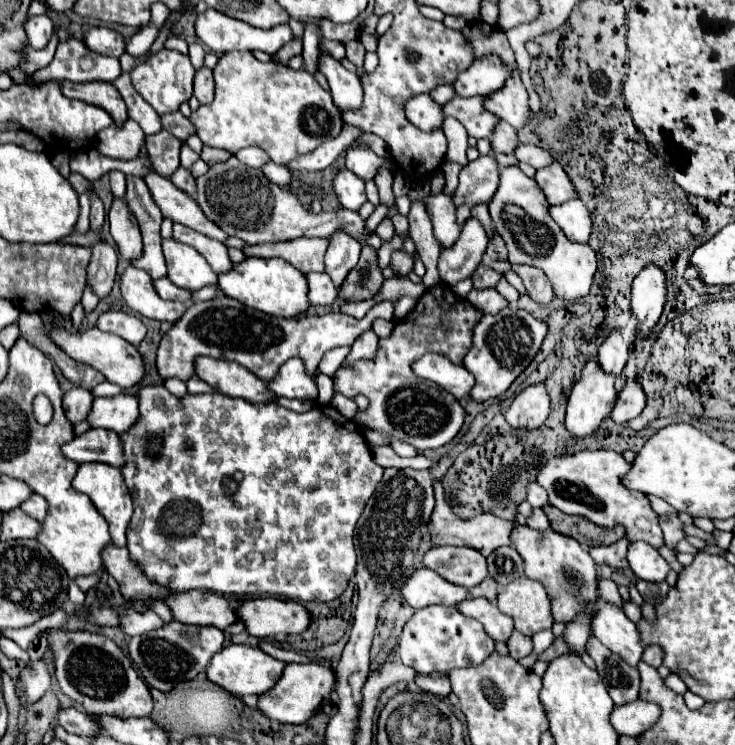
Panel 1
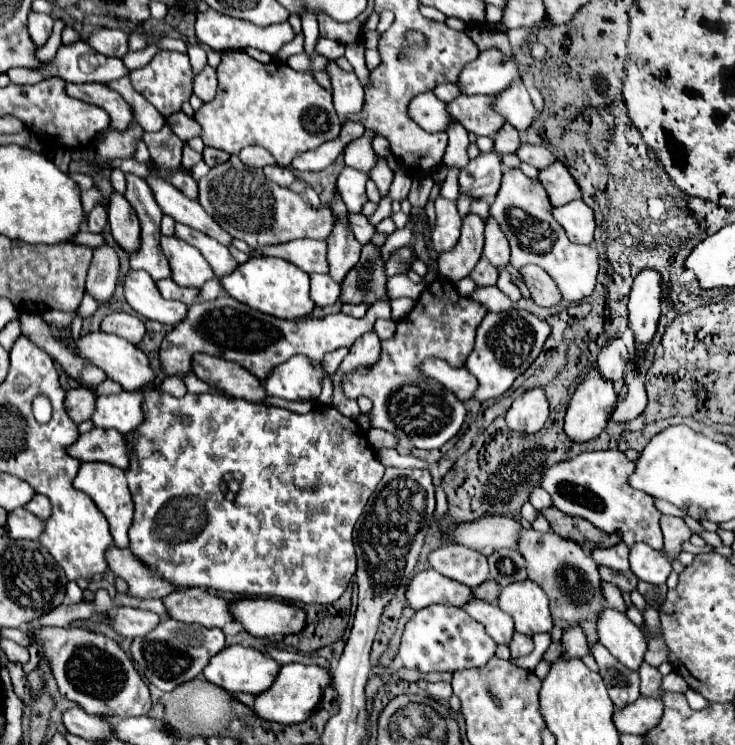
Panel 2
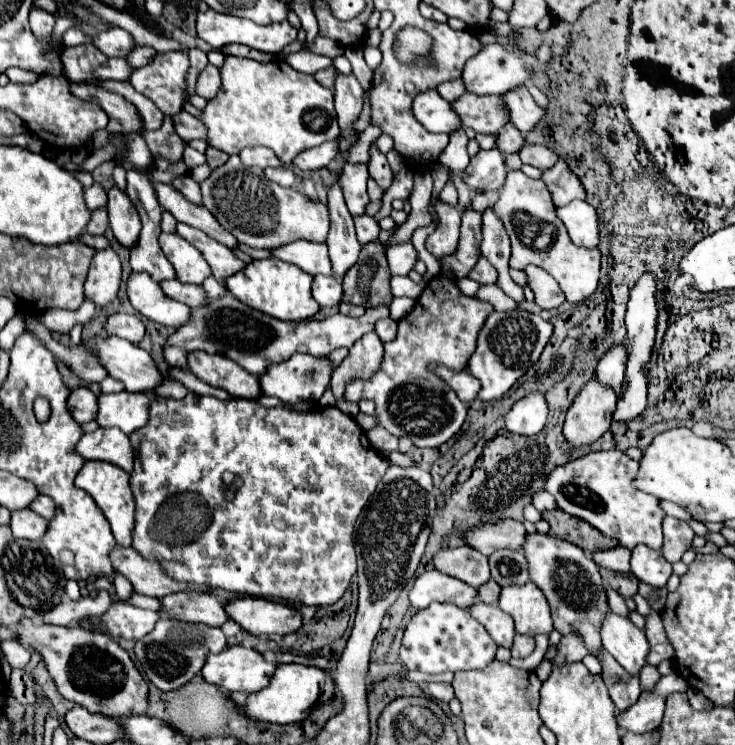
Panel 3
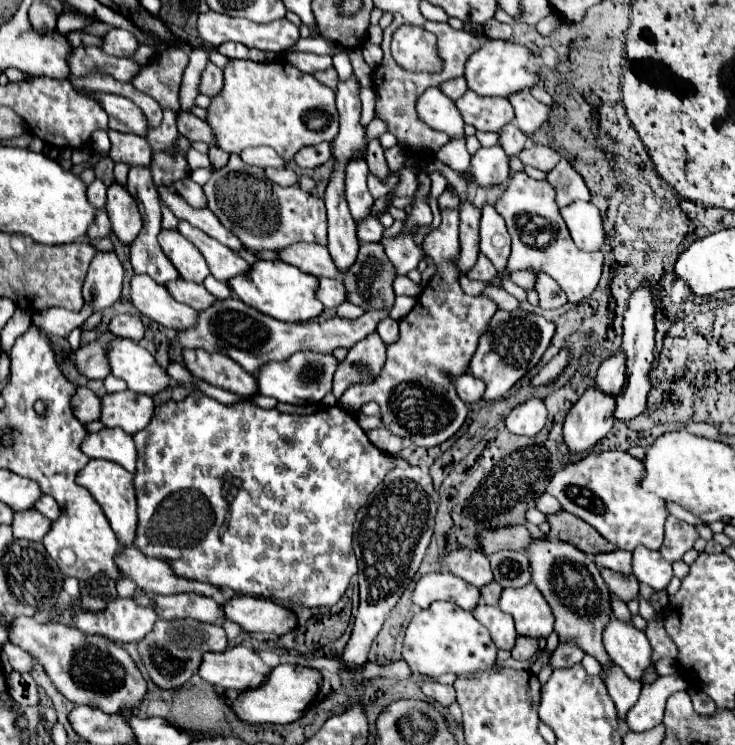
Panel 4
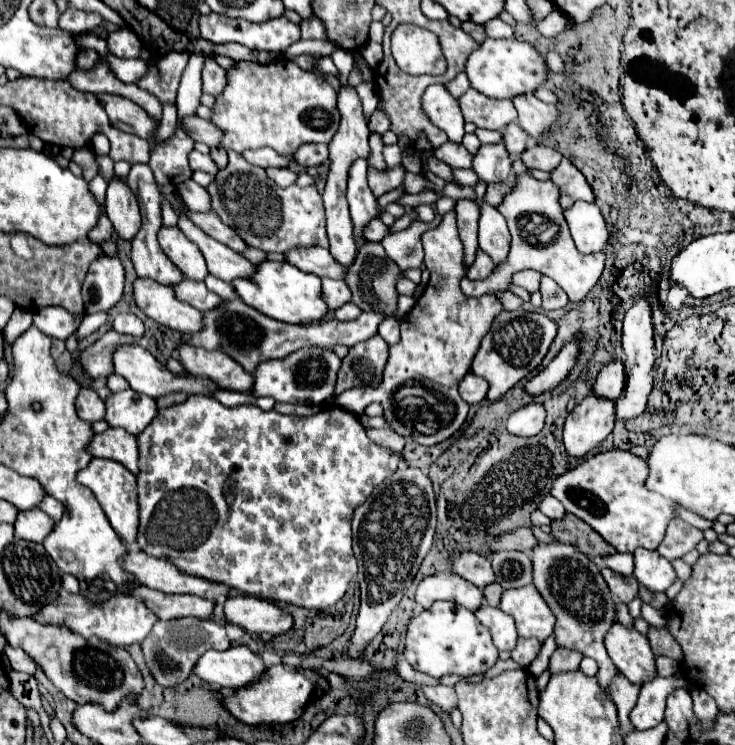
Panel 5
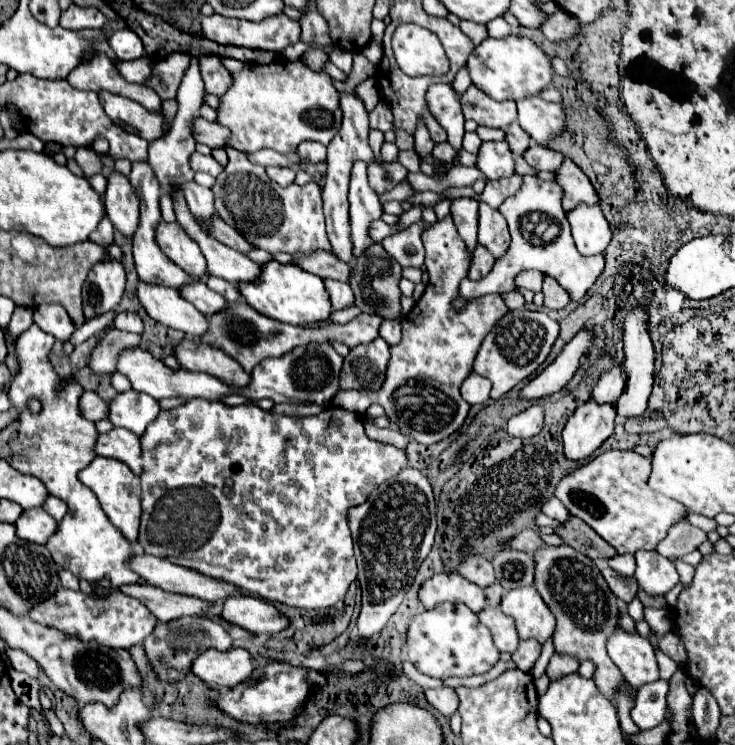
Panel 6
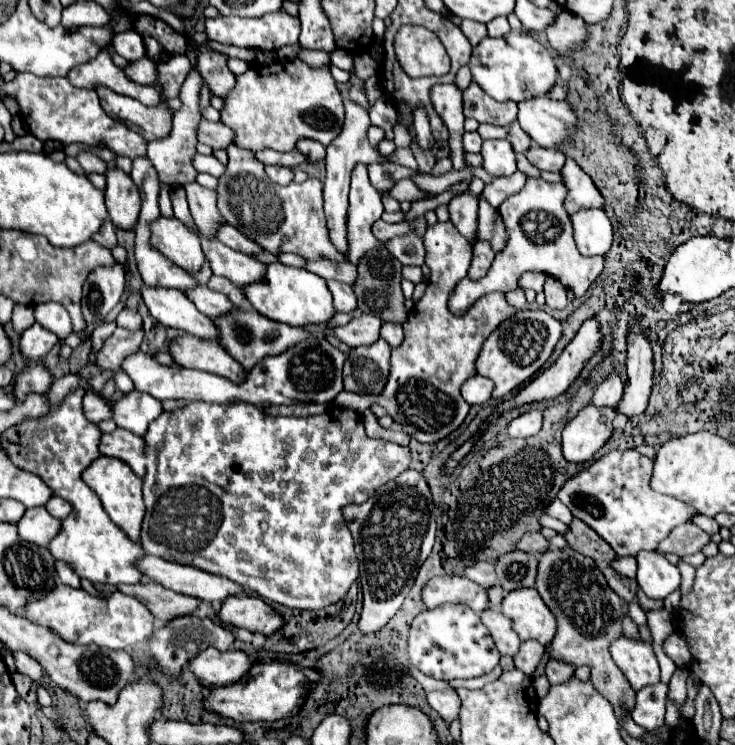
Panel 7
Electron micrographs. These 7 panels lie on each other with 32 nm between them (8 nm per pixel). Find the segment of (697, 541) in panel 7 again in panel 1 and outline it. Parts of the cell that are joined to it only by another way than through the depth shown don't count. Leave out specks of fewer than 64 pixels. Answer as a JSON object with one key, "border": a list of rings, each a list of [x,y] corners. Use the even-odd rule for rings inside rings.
{"border":[[[664,514],[660,516],[660,528],[664,532],[664,544],[668,548],[672,548],[678,540],[684,538],[684,532],[682,532],[682,522],[676,514]]]}

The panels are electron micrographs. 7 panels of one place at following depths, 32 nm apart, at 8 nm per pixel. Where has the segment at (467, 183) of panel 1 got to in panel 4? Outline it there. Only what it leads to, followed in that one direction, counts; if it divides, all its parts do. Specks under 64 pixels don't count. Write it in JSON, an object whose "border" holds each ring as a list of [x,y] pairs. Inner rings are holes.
{"border":[[[500,146],[480,148],[472,156],[468,174],[470,174],[470,184],[474,186],[482,186],[482,188],[504,186],[510,174],[506,152]]]}

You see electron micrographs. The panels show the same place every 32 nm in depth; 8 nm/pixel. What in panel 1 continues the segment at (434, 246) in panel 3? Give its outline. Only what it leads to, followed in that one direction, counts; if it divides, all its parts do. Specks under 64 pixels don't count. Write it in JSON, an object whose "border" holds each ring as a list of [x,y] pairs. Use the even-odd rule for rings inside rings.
{"border":[[[444,192],[426,198],[426,212],[434,224],[436,238],[446,246],[452,246],[460,234],[456,224],[456,208],[448,208],[448,196]]]}

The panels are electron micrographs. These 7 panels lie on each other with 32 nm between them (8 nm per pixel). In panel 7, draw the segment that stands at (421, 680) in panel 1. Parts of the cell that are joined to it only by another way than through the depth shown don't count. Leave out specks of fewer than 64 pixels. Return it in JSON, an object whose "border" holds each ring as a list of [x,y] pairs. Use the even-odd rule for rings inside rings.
{"border":[[[432,690],[426,692],[428,704],[450,724],[460,712],[460,698],[454,690]]]}

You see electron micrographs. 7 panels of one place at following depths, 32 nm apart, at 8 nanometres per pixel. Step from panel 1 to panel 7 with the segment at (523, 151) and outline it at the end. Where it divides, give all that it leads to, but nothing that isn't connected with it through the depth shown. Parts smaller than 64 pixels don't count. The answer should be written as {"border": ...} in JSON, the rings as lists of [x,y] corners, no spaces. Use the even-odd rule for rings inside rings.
{"border":[[[538,144],[530,146],[530,150],[526,152],[526,158],[538,170],[550,170],[550,172],[558,172],[564,166],[564,160],[566,160],[566,156],[560,150],[540,148]]]}

